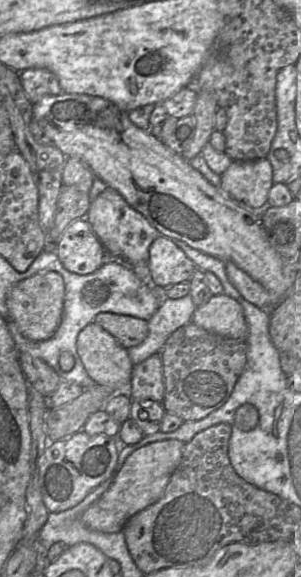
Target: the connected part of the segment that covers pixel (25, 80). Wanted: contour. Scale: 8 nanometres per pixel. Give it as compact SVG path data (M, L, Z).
M28 68L19 73L21 85L28 100L35 104L47 95L62 93L58 78L44 68Z

